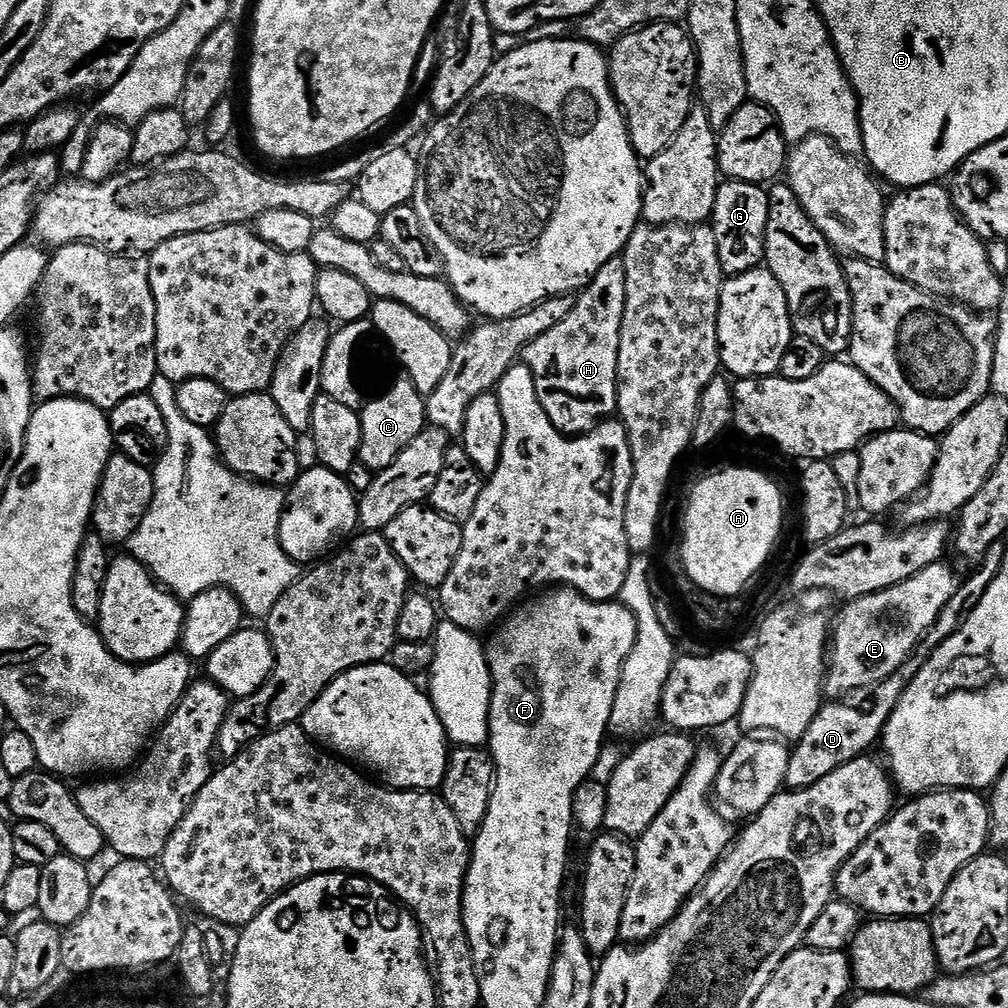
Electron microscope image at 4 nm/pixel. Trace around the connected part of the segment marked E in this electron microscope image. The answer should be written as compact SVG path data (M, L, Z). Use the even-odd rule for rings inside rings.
M941 562L918 570L914 578L898 582L898 586L845 603L840 621L837 624L835 621L830 632L825 693L832 698L844 698L847 692L871 689L894 675L905 662L913 659L915 652L912 651L923 645L928 629L934 626L938 614L942 614L942 606L954 598L961 583L961 577L956 577L948 562Z

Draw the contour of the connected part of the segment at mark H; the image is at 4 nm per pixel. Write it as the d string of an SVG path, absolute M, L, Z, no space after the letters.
M617 258L592 275L588 287L576 296L574 310L558 326L524 348L522 363L532 371L542 410L563 436L582 436L617 415L618 342L625 314L626 266Z

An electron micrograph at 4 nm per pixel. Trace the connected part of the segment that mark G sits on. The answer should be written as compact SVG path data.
M725 179L720 185L710 227L718 242L718 258L728 276L761 267L764 260L764 239L768 221L768 194L759 184Z

